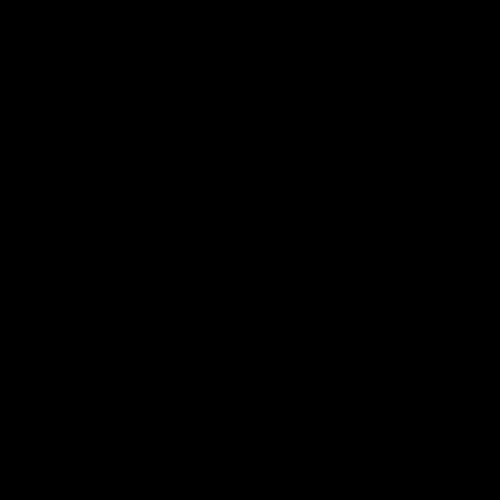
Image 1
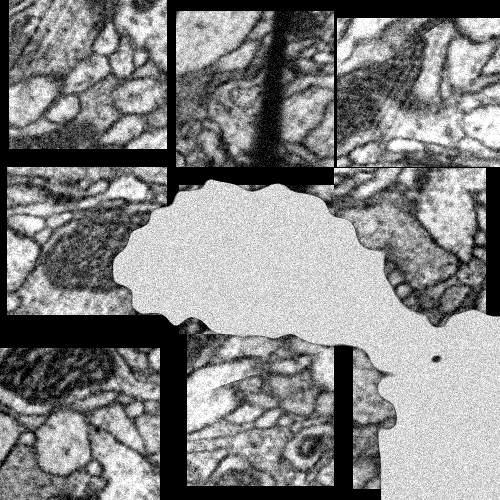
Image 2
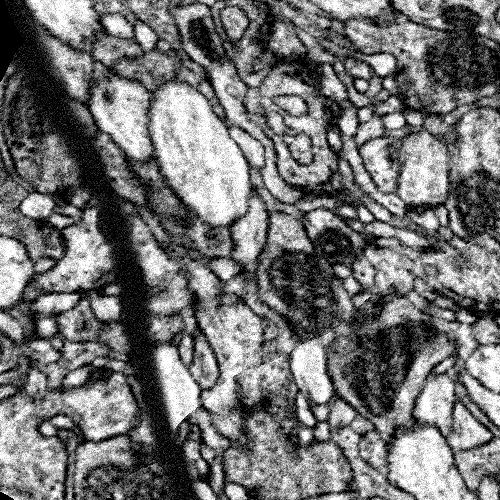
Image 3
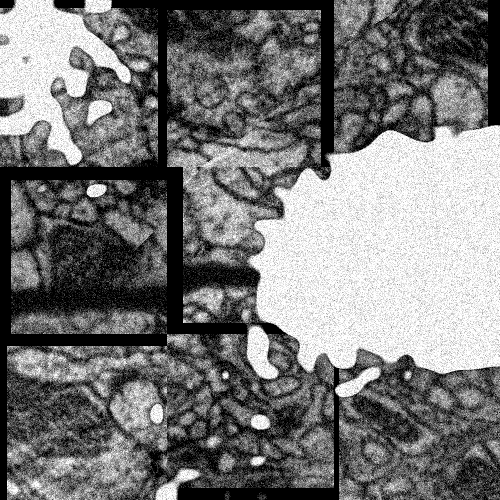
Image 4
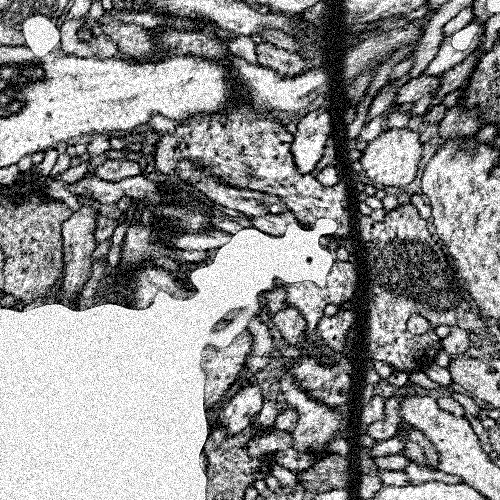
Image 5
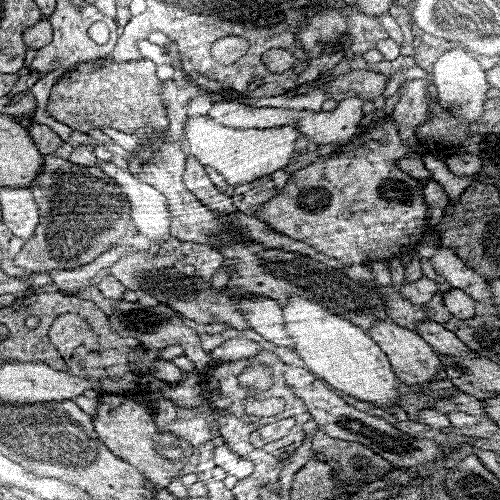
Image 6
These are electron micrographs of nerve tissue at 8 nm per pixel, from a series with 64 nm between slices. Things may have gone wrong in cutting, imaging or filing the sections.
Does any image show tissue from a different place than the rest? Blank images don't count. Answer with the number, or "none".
5

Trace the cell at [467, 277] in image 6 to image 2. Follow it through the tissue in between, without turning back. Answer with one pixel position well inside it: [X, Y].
[92, 69]

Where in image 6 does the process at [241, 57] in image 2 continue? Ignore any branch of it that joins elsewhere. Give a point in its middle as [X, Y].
[297, 377]

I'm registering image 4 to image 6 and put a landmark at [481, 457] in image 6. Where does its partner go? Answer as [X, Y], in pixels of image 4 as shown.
[489, 446]

